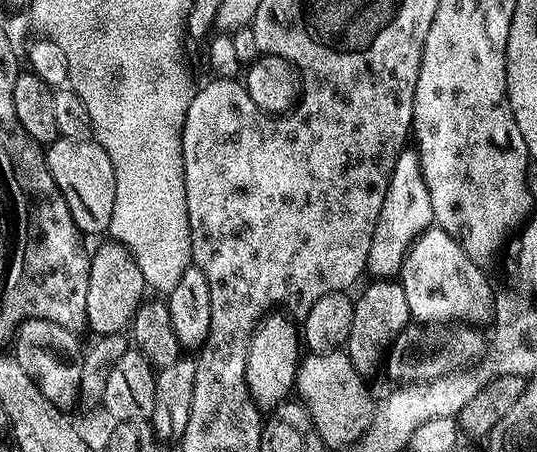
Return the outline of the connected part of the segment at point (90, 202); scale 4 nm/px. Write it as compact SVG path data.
M60 137L57 141L49 144L45 154L49 173L53 173L53 179L59 187L59 192L65 197L73 221L78 225L80 231L87 237L99 235L102 231L104 234L111 226L113 205L117 197L117 185L113 177L113 161L109 161L109 153L105 153L105 149L91 139L73 141L72 139Z

